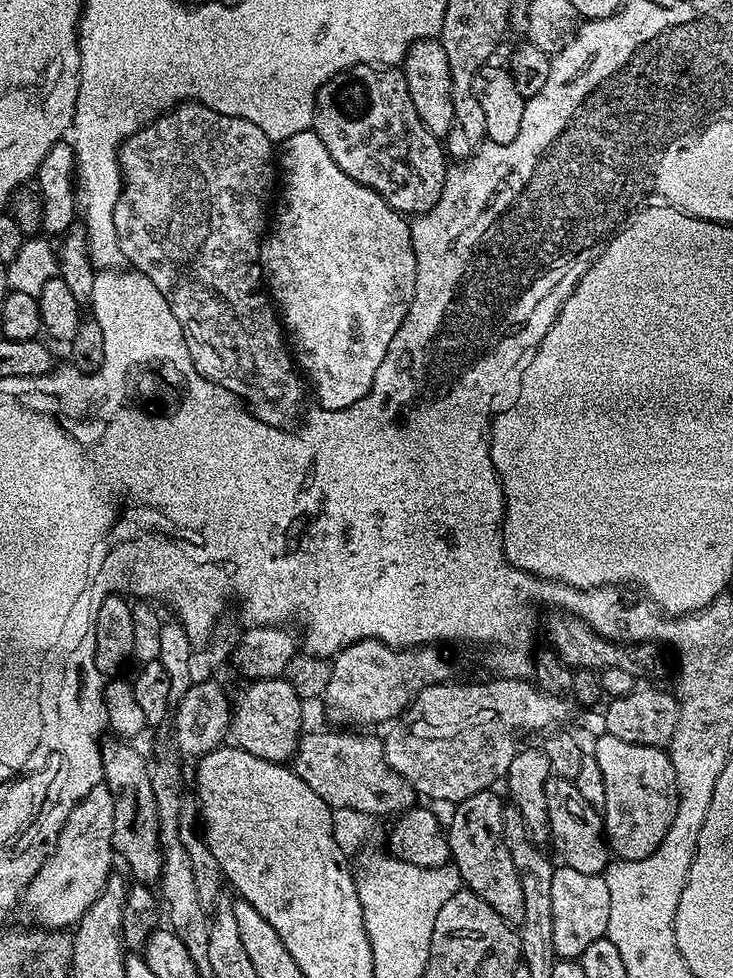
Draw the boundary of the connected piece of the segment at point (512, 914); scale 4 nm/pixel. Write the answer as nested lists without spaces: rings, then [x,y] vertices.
[[[495,791],[479,792],[470,794],[470,798],[459,801],[455,805],[456,813],[452,821],[446,824],[446,844],[452,851],[451,863],[460,872],[460,879],[466,885],[467,891],[476,892],[491,908],[498,910],[502,918],[513,926],[519,926],[523,922],[524,898],[522,882],[520,881],[519,870],[515,868],[514,858],[504,837],[504,810],[505,801],[495,796]]]

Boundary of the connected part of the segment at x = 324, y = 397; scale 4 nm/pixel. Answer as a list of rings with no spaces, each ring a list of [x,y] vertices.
[[[314,130],[299,132],[282,141],[278,148],[278,168],[282,173],[282,188],[284,193],[279,193],[280,213],[275,213],[274,223],[267,233],[266,239],[260,245],[260,263],[263,271],[272,275],[272,288],[270,296],[278,309],[278,315],[282,321],[282,327],[294,349],[294,360],[297,365],[304,367],[303,375],[316,383],[316,396],[321,405],[339,406],[348,408],[354,402],[361,400],[370,390],[374,382],[374,374],[378,374],[378,366],[382,366],[382,358],[386,358],[386,350],[390,350],[390,342],[394,342],[394,334],[398,334],[398,326],[408,313],[408,307],[412,305],[414,298],[414,286],[416,285],[416,255],[412,245],[412,230],[409,221],[399,212],[395,212],[379,194],[365,184],[359,184],[354,178],[350,178],[330,158],[330,150],[318,138]]]

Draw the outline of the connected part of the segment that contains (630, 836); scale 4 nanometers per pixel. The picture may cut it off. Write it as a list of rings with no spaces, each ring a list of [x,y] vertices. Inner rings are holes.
[[[607,734],[595,737],[594,744],[602,782],[606,782],[602,824],[611,851],[616,851],[615,855],[622,860],[646,858],[662,842],[666,830],[670,830],[674,822],[674,814],[678,814],[680,795],[676,789],[672,757],[665,749],[622,742],[622,738]]]

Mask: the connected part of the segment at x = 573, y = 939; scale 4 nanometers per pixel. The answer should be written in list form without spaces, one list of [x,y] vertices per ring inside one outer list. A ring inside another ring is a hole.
[[[563,866],[557,867],[551,883],[551,909],[553,910],[553,950],[557,957],[576,960],[590,942],[605,939],[610,922],[610,890],[603,875],[583,873]]]

